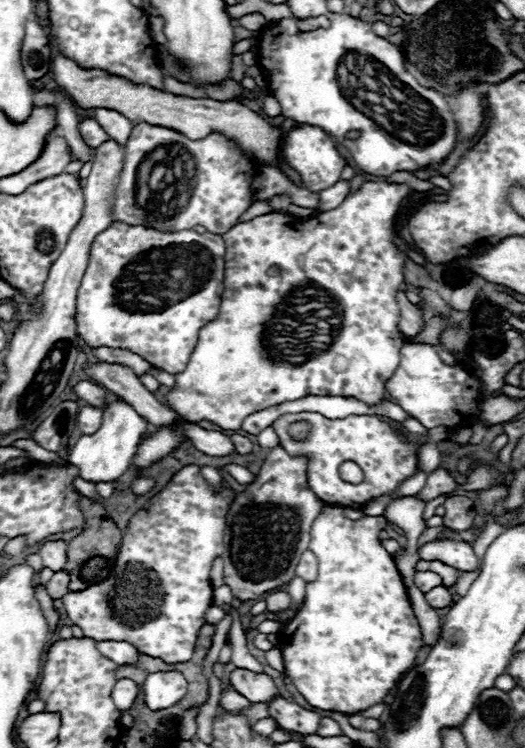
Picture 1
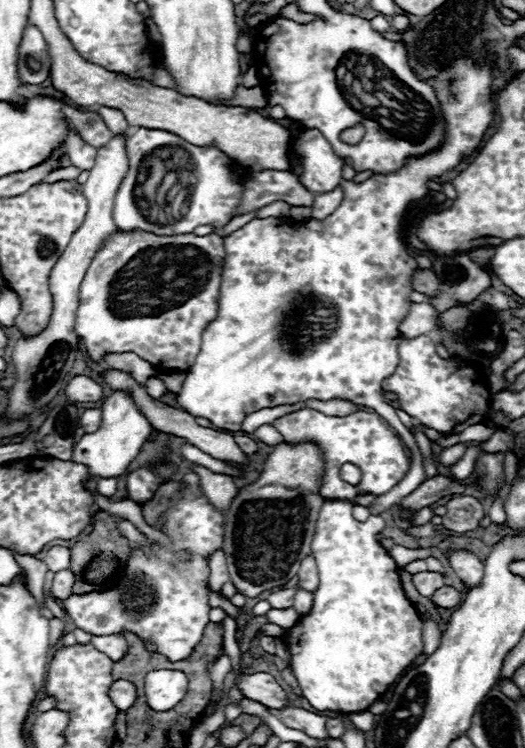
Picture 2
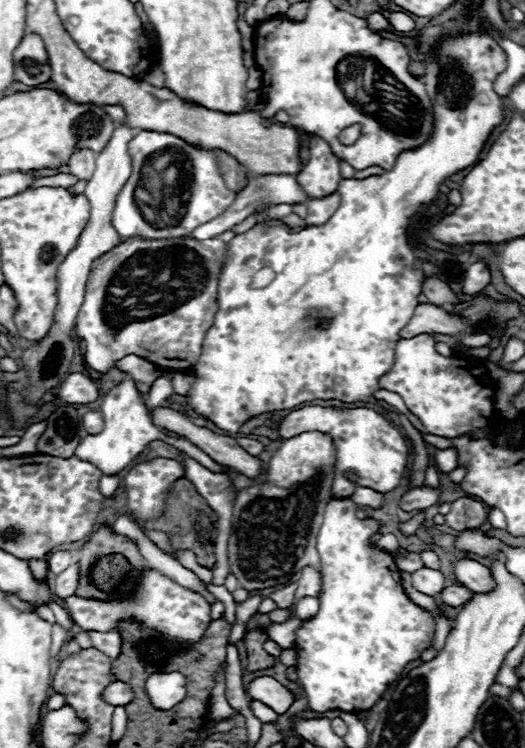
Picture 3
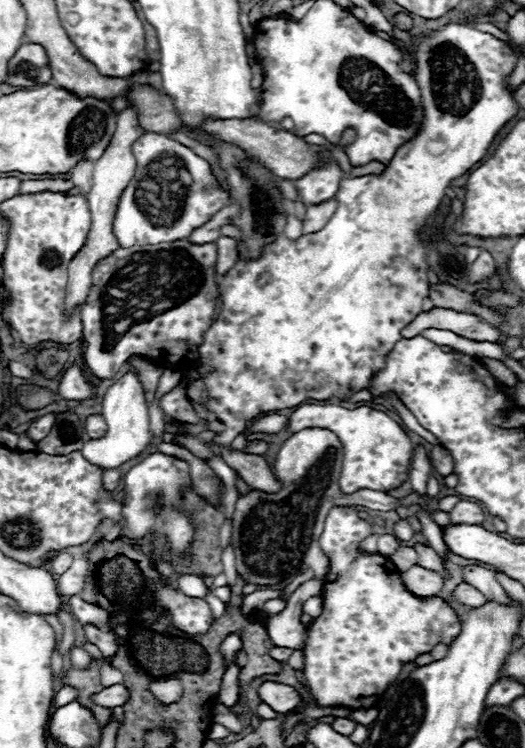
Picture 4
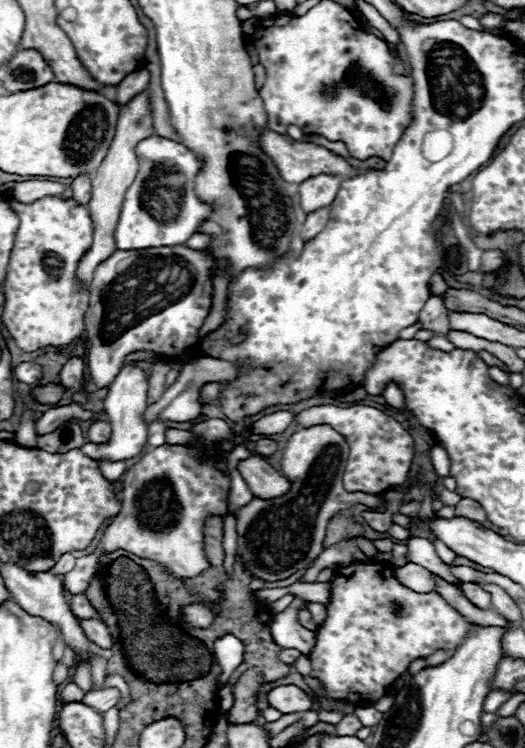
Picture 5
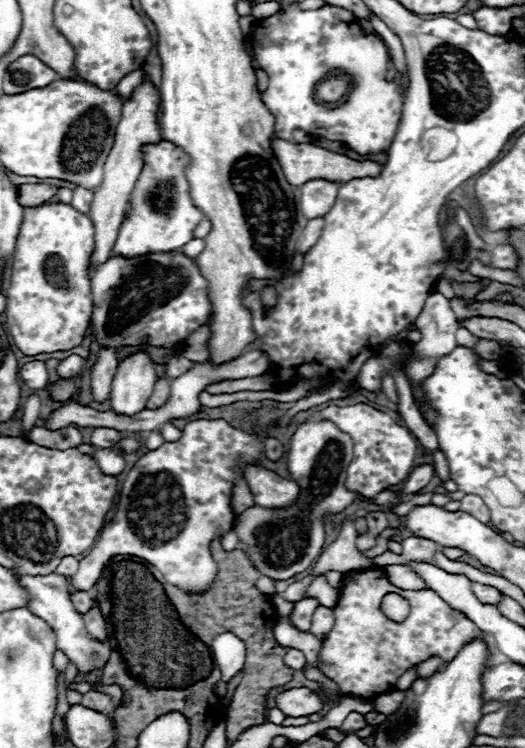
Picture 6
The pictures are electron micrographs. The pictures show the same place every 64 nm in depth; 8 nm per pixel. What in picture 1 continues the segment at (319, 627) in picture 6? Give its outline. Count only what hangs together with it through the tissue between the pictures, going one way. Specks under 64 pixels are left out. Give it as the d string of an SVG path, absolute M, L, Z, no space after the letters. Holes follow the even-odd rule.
M294 576L294 580L290 580L288 584L288 592L292 596L292 602L296 604L296 608L302 608L304 600L306 600L306 586L304 586L304 580Z

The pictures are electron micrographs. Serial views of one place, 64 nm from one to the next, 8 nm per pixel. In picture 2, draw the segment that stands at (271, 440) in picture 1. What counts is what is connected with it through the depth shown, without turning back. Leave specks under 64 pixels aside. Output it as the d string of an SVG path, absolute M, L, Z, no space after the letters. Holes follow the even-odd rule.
M264 424L262 428L258 428L258 432L254 432L254 436L256 436L258 440L266 442L268 446L274 446L274 444L284 442L284 438L282 438L282 436L276 432L276 428L270 426L270 424Z

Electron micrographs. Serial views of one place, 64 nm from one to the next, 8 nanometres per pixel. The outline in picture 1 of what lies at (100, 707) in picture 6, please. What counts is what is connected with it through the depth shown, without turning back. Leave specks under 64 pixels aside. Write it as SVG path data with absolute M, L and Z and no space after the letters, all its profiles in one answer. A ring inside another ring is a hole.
M122 678L122 680L118 680L114 684L112 700L114 700L114 704L116 704L118 710L128 710L134 704L136 696L138 696L138 686L132 680Z

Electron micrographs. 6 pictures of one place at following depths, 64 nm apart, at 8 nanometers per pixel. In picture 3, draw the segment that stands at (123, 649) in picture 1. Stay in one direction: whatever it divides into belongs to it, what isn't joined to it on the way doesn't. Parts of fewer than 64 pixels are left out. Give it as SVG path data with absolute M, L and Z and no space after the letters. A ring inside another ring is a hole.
M88 630L88 636L94 644L96 650L100 650L102 654L106 654L108 658L116 658L120 654L122 648L122 638L118 636L118 632L96 632L96 630Z

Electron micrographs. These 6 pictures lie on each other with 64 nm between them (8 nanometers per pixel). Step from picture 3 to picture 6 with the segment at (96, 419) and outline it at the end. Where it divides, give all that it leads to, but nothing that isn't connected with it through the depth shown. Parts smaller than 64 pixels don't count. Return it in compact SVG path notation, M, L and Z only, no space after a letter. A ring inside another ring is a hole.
M96 428L90 436L90 444L96 448L112 448L120 442L120 432L114 428Z

